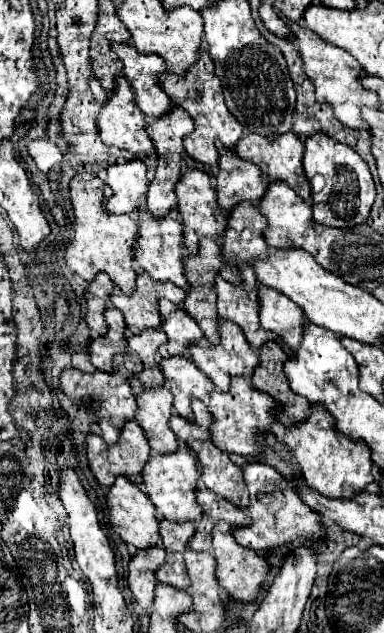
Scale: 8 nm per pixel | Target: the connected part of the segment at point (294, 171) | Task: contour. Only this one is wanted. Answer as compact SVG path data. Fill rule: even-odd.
M293 131L270 138L248 135L246 139L238 141L238 145L236 145L236 155L238 157L242 157L246 161L252 161L262 169L264 175L270 177L270 181L284 181L302 199L310 201L310 183L306 181L306 175L302 173L302 153L304 153L304 143Z

